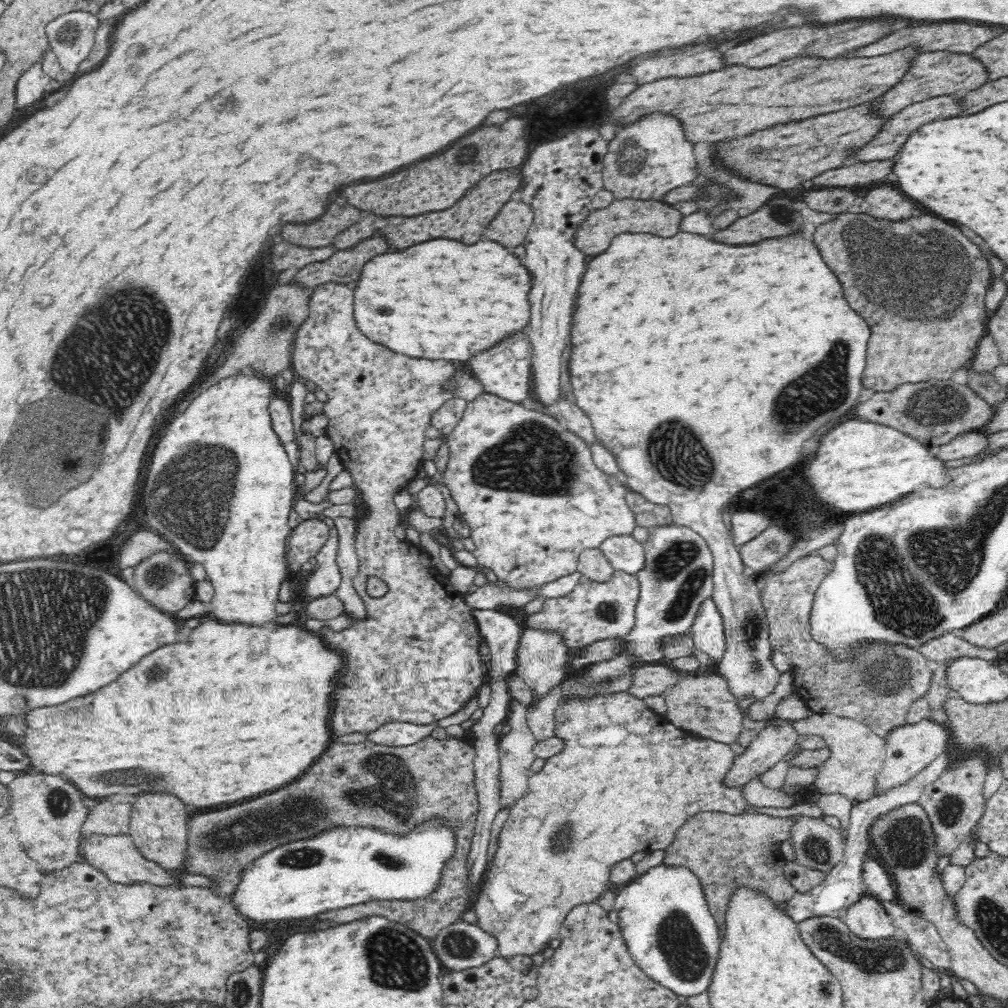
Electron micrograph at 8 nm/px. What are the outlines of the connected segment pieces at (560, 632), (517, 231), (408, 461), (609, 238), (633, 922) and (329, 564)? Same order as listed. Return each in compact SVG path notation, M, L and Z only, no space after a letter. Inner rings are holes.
M614 570L606 582L593 581L582 575L576 586L560 598L546 598L540 612L526 616L524 628L557 634L572 656L579 656L586 646L602 640L623 637L634 622L634 607L639 595L639 580L635 575Z
M510 199L501 206L482 236L504 242L504 246L522 245L528 227L533 223L533 216L530 204Z
M324 282L315 288L307 300L308 316L297 327L293 338L290 368L304 380L312 380L326 393L327 401L318 406L330 419L326 435L335 442L334 452L343 466L350 469L353 486L364 492L359 497L363 514L359 517L361 522L355 540L359 569L353 576L353 585L366 605L367 617L353 620L349 628L339 633L328 626L320 630L328 645L338 649L347 662L347 670L344 670L340 680L340 690L336 690L334 698L334 734L369 735L379 726L392 721L438 725L443 718L458 712L487 682L481 678L484 669L479 654L478 617L465 603L464 596L454 592L448 576L435 572L429 566L427 555L421 548L401 542L394 536L402 514L396 508L393 496L408 486L414 472L424 462L424 430L431 425L432 414L444 402L456 397L459 390L455 380L458 369L452 362L432 362L396 354L364 336L354 318L355 298L350 284ZM370 578L386 582L388 592L378 598L368 595L366 582Z
M624 198L624 200L614 200L608 207L600 210L593 210L590 216L586 217L586 222L579 228L575 245L586 255L602 254L608 250L610 244L616 236L624 233L646 233L656 234L658 237L670 238L672 234L678 232L681 212L673 205L655 200L634 200Z
M664 862L659 865L622 886L615 896L616 922L629 956L650 981L678 996L696 996L707 990L715 969L721 939L719 926L707 905L699 877L686 866L668 866Z
M336 528L329 531L329 538L322 550L314 556L316 569L307 578L303 593L296 596L303 604L322 595L331 595L338 590L342 581L340 565L336 562L338 552L338 532Z

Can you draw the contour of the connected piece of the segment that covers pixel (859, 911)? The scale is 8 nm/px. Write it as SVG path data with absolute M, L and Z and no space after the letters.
M864 893L853 902L843 916L849 930L867 939L892 937L898 932L896 926L888 920L888 912L878 898Z

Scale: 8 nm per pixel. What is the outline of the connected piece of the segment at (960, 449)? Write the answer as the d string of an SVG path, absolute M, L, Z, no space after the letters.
M984 430L962 433L960 436L942 444L935 452L938 457L945 461L972 457L984 452L990 446L988 438L990 438L990 434Z

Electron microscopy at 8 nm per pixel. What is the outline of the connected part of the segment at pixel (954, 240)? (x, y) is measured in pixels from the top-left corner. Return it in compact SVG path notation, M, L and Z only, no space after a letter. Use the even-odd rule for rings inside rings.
M842 212L836 218L816 227L814 242L820 246L828 266L832 266L832 270L838 274L844 286L844 294L848 302L852 302L852 308L858 314L862 314L872 328L872 338L868 344L868 364L864 370L864 388L872 389L875 393L886 393L893 391L900 384L917 384L928 381L928 378L948 381L954 370L968 367L971 358L976 354L980 339L986 335L990 315L985 305L985 296L992 284L992 270L980 246L976 246L976 242L968 242L968 234L964 234L964 230L932 214L920 214L908 220L890 220L874 217L868 213ZM966 310L972 314L966 316L964 314ZM968 338L972 338L974 342L968 344ZM902 350L912 354L912 358L928 358L928 362L934 362L936 356L938 360L946 360L948 356L954 356L954 360L962 364L902 366Z

